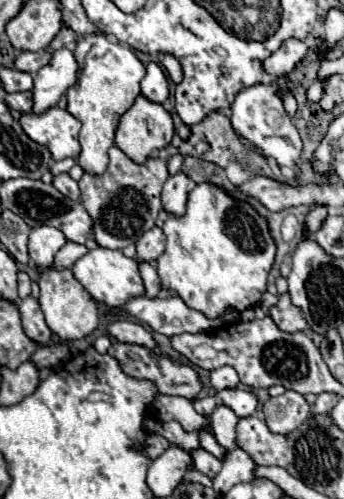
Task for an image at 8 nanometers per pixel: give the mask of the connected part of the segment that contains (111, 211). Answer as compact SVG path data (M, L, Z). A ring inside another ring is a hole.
M115 145L109 149L109 165L103 175L83 173L79 179L81 203L87 211L97 211L97 243L109 249L125 249L127 245L137 243L157 221L161 209L161 187L167 177L165 159L147 157L147 161L135 163Z

